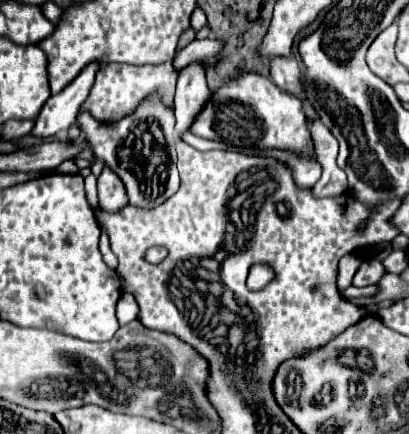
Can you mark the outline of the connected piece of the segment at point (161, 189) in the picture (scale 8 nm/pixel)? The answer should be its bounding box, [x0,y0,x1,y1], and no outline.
[79,96,179,208]

